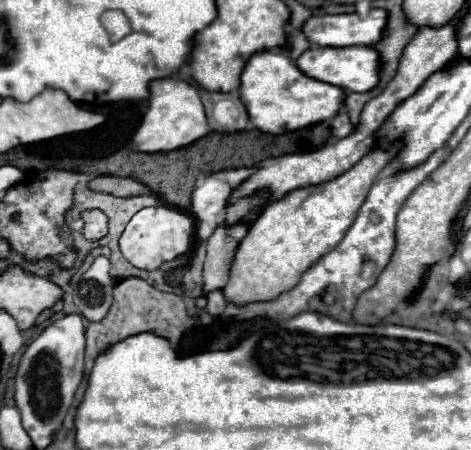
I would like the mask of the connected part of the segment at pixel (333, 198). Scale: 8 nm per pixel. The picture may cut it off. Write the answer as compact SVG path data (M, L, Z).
M397 146L393 150L377 148L335 180L299 188L297 192L273 202L257 218L237 250L231 278L223 288L225 298L237 306L245 306L251 302L269 302L293 290L301 276L341 242L341 236L345 236L357 218L357 212L375 178L389 164L389 160L395 158L395 154Z

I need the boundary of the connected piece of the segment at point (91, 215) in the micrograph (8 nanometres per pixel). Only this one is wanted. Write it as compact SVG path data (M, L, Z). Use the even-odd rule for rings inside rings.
M89 210L83 214L85 218L85 238L89 240L97 240L99 238L99 232L105 232L105 220L103 220L103 212L99 210Z

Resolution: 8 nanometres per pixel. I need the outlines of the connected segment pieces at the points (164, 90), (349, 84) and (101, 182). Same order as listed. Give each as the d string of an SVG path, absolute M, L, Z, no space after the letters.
M163 78L163 80L153 80L149 84L149 90L151 90L149 108L141 120L141 126L137 128L137 132L133 136L133 140L139 142L137 150L141 150L141 152L169 152L169 150L189 146L195 140L203 138L211 132L203 102L199 98L199 90L195 86L191 86L183 80Z
M347 46L347 48L311 48L303 52L297 60L297 66L307 76L339 86L347 92L369 92L379 84L381 78L381 56L373 46Z
M97 176L89 182L91 190L113 194L113 196L139 196L139 194L151 194L151 190L137 182L135 178L119 178L119 176Z

